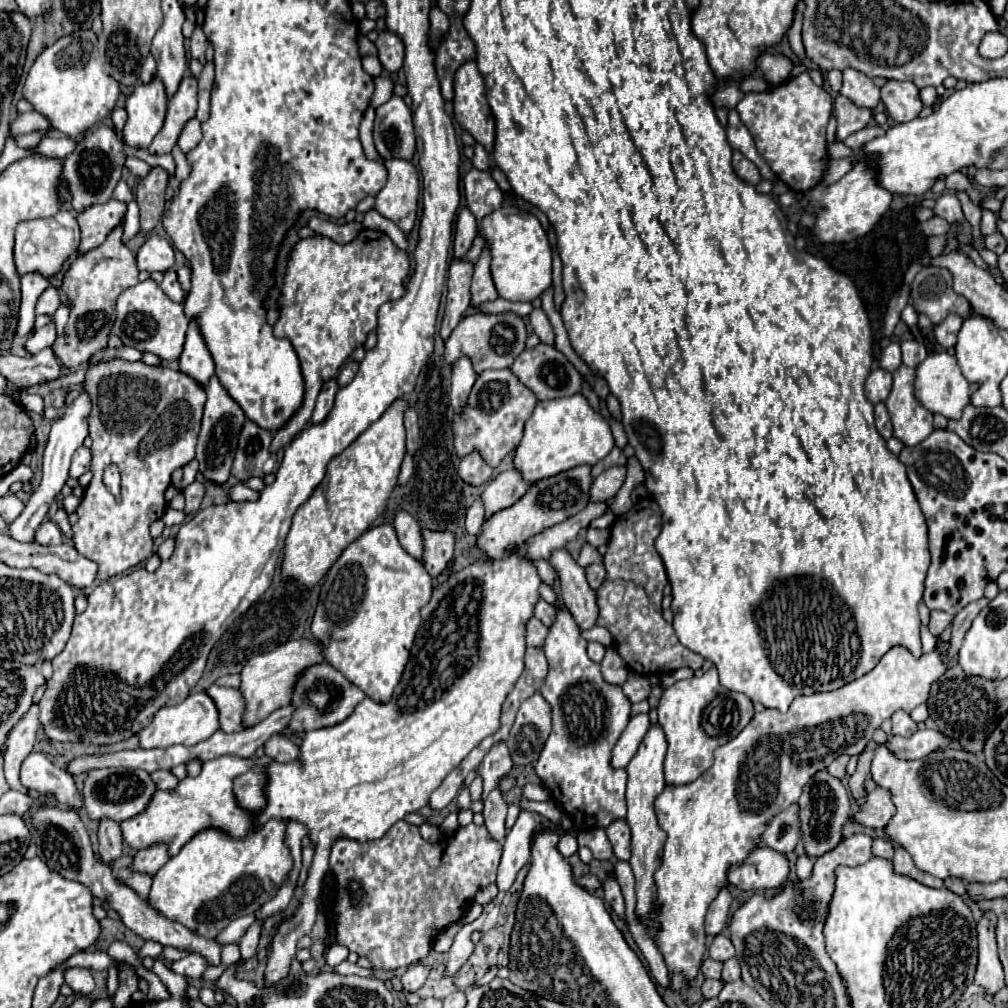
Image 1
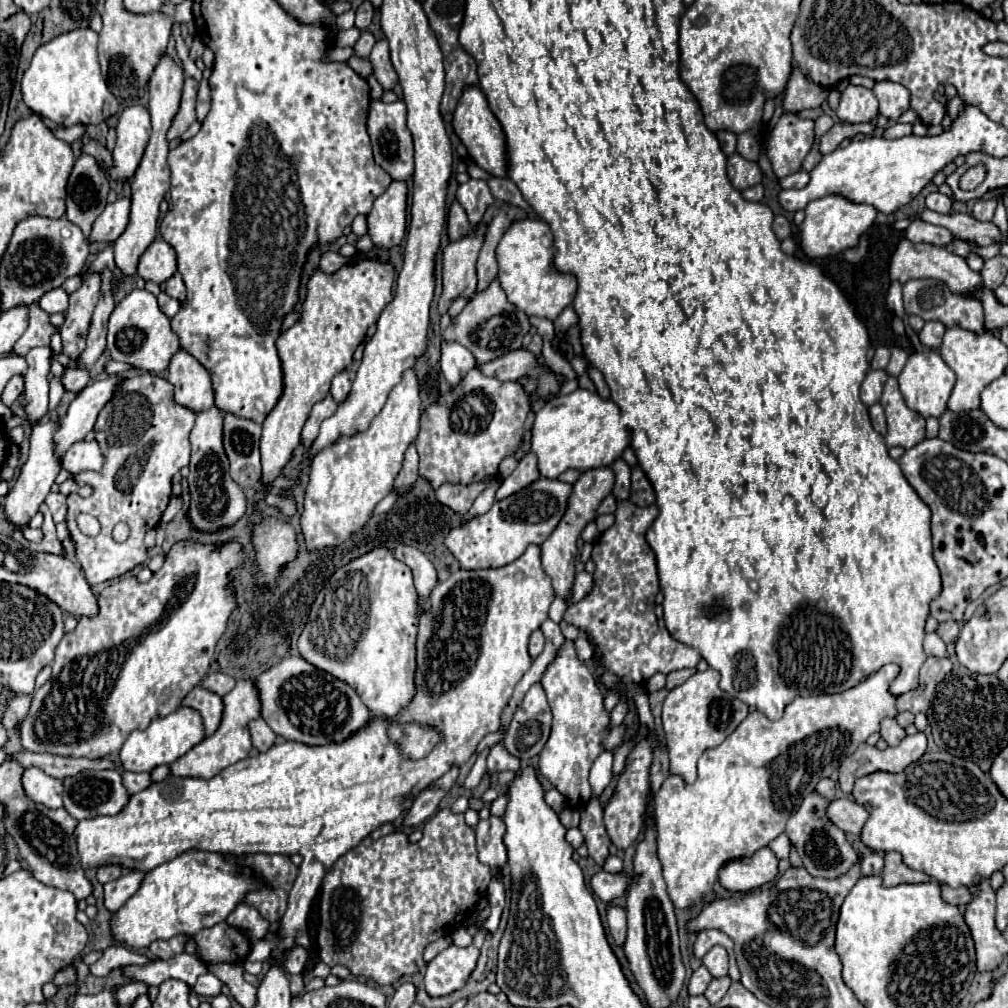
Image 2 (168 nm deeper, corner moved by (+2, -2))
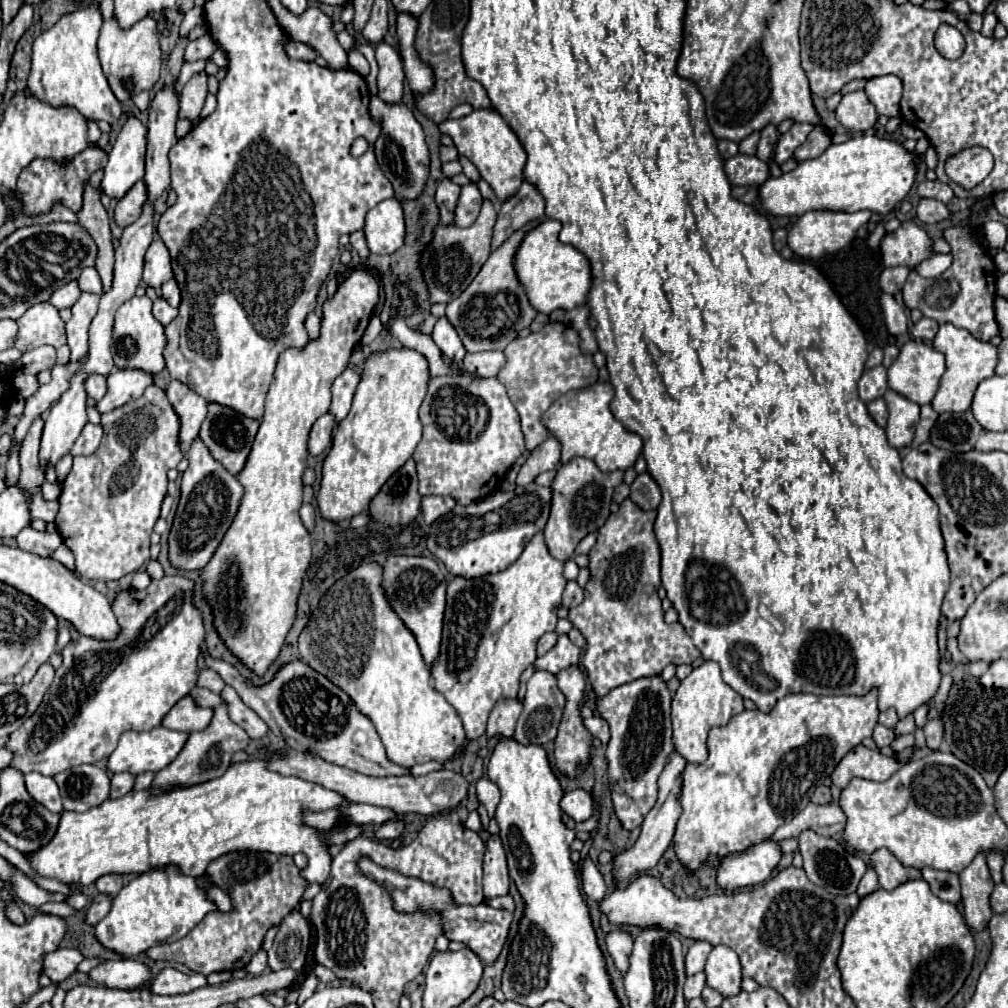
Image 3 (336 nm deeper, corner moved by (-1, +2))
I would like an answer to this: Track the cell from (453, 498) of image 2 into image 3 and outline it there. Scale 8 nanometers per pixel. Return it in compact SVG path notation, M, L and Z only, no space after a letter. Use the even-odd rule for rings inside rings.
M430 495L422 499L422 511L424 511L424 521L434 523L442 515L450 513L458 501L454 497L440 497L440 495Z

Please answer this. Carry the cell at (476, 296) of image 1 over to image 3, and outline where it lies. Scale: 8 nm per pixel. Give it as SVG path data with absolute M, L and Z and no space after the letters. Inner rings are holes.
M522 183L516 195L508 197L498 213L494 233L492 233L492 251L496 251L512 233L528 225L530 221L542 219L544 215L544 199L536 191L534 185Z

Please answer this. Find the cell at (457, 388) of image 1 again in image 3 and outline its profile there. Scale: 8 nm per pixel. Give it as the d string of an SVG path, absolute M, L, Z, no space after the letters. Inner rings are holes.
M446 317L438 319L438 323L434 325L432 331L432 339L438 345L438 349L442 351L442 355L446 357L446 361L454 363L454 365L462 365L462 359L466 355L466 349L458 337L458 333L454 331L454 327L448 323Z

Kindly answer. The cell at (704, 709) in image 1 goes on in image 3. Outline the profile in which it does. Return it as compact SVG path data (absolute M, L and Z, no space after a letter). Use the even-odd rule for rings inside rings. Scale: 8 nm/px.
M706 661L696 667L678 687L672 699L672 727L674 727L674 749L692 765L706 761L706 737L712 727L726 725L734 715L744 711L744 699L728 687L720 677L720 665L716 661Z

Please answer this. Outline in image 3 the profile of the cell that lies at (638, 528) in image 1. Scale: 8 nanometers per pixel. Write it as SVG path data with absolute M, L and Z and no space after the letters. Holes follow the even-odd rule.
M624 499L620 503L620 509L612 513L606 523L600 527L600 535L596 545L590 549L590 581L586 583L584 601L570 609L568 619L588 641L588 651L582 657L582 665L588 673L588 679L596 691L598 697L604 697L608 691L612 691L618 685L624 685L628 681L640 679L640 677L654 677L660 675L666 665L682 665L700 657L700 651L684 631L680 623L666 625L664 613L660 607L658 587L660 587L660 547L654 537L652 525L656 519L656 511L644 511L638 505L632 503L632 499Z

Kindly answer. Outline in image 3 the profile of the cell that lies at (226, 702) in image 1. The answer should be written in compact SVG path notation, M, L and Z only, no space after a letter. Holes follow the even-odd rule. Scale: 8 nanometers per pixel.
M186 695L172 707L172 711L164 717L162 725L168 729L194 733L206 729L212 721L212 715L212 707L200 707L192 695Z

